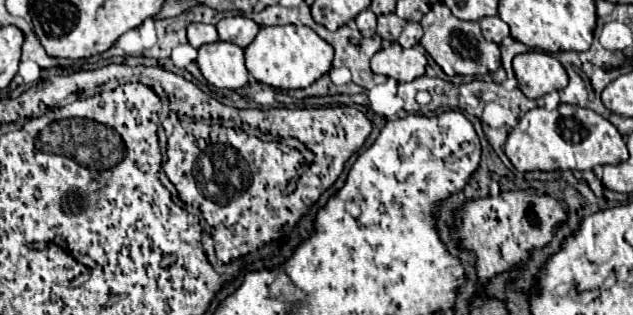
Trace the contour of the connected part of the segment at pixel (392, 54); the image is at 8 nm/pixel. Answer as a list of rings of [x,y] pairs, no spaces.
[[[397,41],[377,51],[371,59],[371,71],[377,75],[393,77],[397,81],[413,81],[425,75],[427,57],[419,45],[405,49]]]

